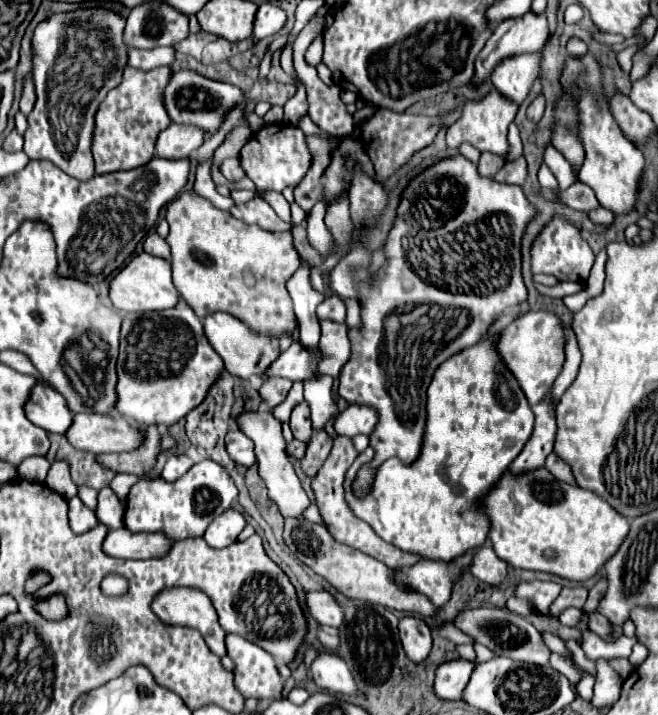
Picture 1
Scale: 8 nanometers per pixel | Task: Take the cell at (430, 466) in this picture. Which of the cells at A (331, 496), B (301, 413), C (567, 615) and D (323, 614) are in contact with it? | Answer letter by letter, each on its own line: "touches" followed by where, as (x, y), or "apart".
A: touches (367, 522)
B: apart
C: apart
D: apart

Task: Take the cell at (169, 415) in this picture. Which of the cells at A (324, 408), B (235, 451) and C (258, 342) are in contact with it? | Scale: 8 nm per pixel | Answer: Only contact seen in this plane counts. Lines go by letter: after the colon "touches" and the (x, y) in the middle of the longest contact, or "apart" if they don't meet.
A: apart
B: apart
C: touches (211, 345)

